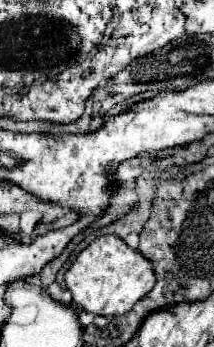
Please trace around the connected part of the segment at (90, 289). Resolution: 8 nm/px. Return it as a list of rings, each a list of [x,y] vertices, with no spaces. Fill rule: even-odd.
[[[118,236],[96,238],[78,254],[66,272],[66,288],[72,292],[74,306],[98,316],[118,316],[132,310],[132,306],[154,288],[154,284],[156,274],[152,264],[138,250],[128,248]]]

